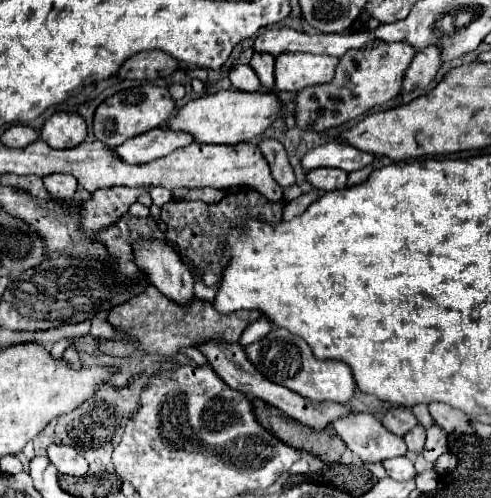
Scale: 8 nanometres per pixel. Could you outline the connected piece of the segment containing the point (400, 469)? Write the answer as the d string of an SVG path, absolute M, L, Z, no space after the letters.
M393 457L393 459L385 459L383 467L387 471L389 477L397 479L397 481L405 481L415 477L415 467L407 457Z

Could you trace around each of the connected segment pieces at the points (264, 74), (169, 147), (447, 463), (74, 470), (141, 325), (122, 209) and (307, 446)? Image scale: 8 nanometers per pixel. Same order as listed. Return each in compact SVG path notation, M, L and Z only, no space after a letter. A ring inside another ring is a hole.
M255 53L251 59L251 67L257 73L263 87L273 89L275 77L273 77L273 57L269 53Z
M157 127L157 129L151 129L147 133L141 133L129 141L125 141L123 145L115 147L113 151L125 163L141 165L141 163L155 161L157 157L165 157L167 153L171 153L179 147L191 145L191 143L193 143L193 137L189 137L189 133L177 133L167 127Z
M443 453L443 455L435 461L435 465L437 465L437 471L439 471L439 473L451 471L451 469L455 469L455 465L457 465L457 457L451 455L451 453Z
M51 445L47 449L49 461L57 467L59 473L63 475L73 475L73 477L83 477L87 473L87 461L73 449L65 445Z
M149 285L143 293L139 293L137 297L129 299L125 305L119 305L115 309L117 311L111 311L111 315L109 315L109 321L119 329L131 327L127 335L141 343L139 349L135 349L131 345L117 343L117 341L101 341L101 349L107 355L115 355L115 357L127 357L127 355L133 355L135 351L175 355L181 347L195 347L197 343L207 341L207 339L239 341L239 337L247 329L247 325L251 325L253 321L263 317L263 313L257 309L255 311L235 311L235 313L225 315L225 313L219 313L211 301L201 301L197 297L193 297L191 301L181 305L181 303L175 303L173 299L165 297L163 293L159 293L153 285Z
M107 187L97 189L89 201L83 201L83 229L85 231L101 231L121 219L137 201L141 193L147 193L149 187Z
M251 399L255 405L255 413L261 425L265 425L265 429L269 429L273 435L277 435L281 441L285 441L291 447L309 451L325 461L335 461L345 453L345 443L341 441L341 437L337 437L337 433L333 433L333 429L309 429L305 425L301 425L299 421L287 419L281 415L279 409L273 409L271 405L265 405L265 401L257 401Z

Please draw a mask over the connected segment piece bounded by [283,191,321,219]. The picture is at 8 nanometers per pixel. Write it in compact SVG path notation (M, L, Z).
M311 191L311 193L307 193L307 195L301 195L301 197L297 197L295 201L291 201L291 203L287 203L285 207L283 207L283 219L293 219L293 217L297 217L297 215L301 215L317 197L319 197L321 193L319 191Z

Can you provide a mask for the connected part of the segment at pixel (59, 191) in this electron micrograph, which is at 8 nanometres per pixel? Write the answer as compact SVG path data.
M59 173L43 177L43 185L53 197L59 197L59 199L73 199L77 191L77 181L73 181L73 177L69 175L59 175Z

